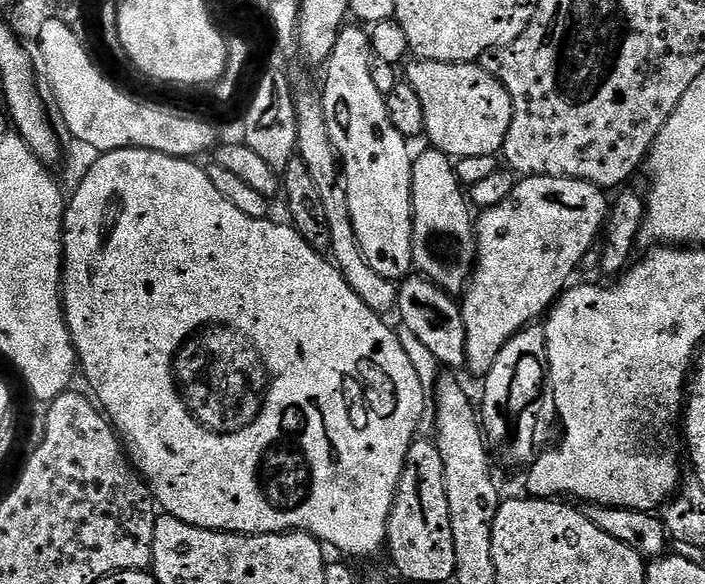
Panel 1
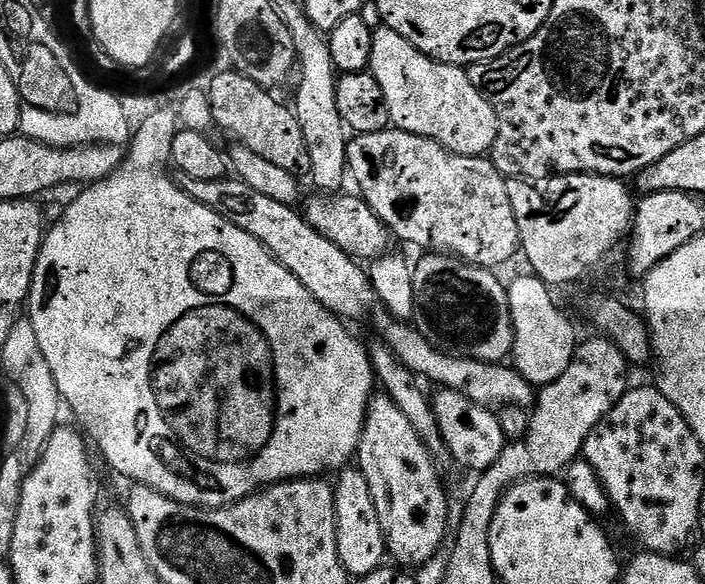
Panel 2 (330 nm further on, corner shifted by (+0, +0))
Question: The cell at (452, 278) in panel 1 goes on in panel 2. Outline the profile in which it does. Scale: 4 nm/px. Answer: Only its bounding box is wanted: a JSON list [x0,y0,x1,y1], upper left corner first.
[412,254,513,362]

